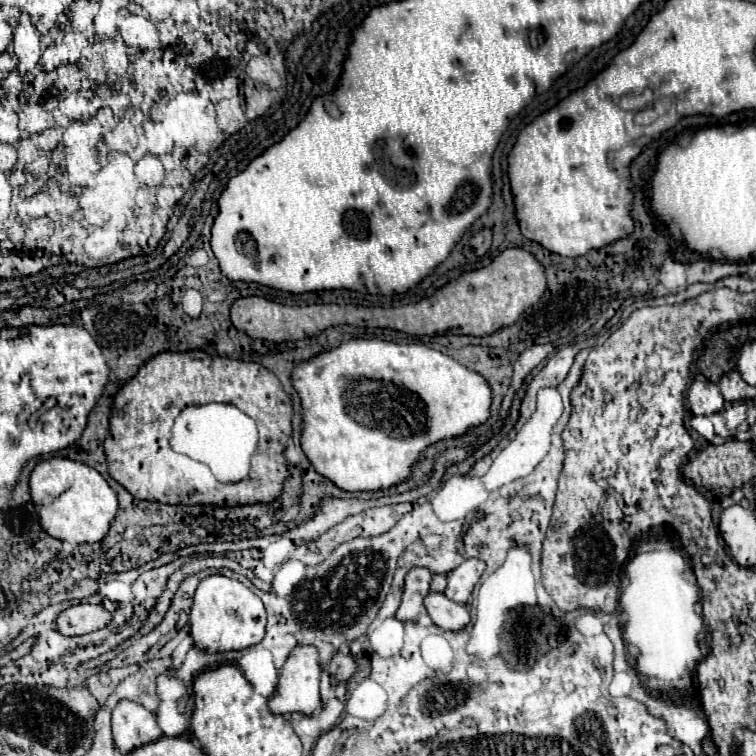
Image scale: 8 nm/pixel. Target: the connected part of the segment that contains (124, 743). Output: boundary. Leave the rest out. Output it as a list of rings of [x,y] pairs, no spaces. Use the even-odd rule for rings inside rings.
[[[122,699],[112,711],[112,733],[114,743],[124,755],[140,745],[162,737],[156,715],[130,699]]]

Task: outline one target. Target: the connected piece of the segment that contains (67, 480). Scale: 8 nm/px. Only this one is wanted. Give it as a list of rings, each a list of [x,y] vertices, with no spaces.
[[[52,457],[50,461],[40,461],[32,469],[28,485],[32,503],[36,507],[36,513],[40,515],[40,525],[48,535],[78,545],[102,541],[108,533],[110,521],[114,519],[118,509],[118,499],[96,469],[80,461]]]

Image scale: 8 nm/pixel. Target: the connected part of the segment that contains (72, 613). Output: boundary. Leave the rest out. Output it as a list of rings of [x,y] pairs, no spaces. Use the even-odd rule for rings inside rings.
[[[78,603],[68,609],[64,609],[58,619],[56,627],[62,635],[84,635],[96,629],[102,629],[110,621],[110,611],[106,611],[102,605],[90,605],[90,603]]]

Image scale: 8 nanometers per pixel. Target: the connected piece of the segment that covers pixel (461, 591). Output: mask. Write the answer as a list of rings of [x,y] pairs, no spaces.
[[[466,559],[462,565],[448,573],[448,587],[444,595],[456,603],[468,603],[472,589],[478,583],[484,569],[486,563],[482,559]]]

